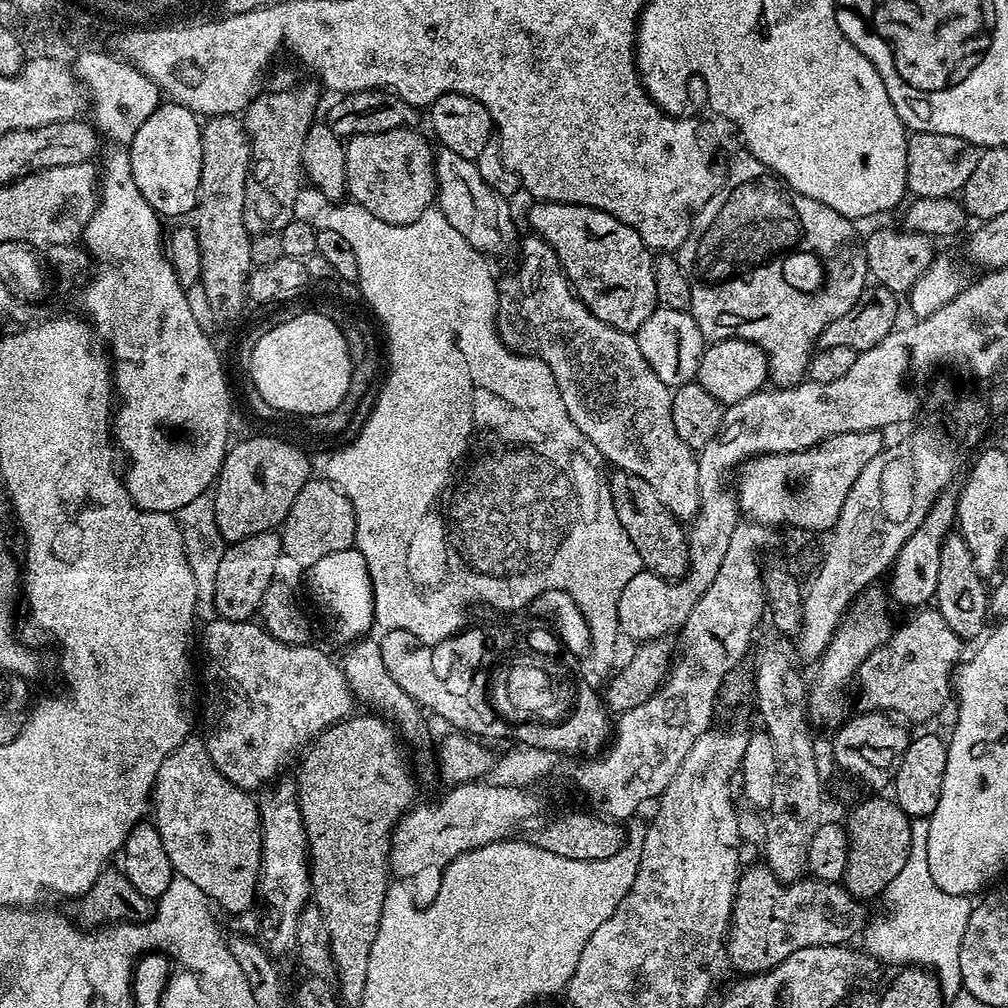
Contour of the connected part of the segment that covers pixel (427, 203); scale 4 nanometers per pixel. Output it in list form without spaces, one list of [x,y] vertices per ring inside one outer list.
[[[409,126],[382,134],[362,134],[351,137],[344,146],[347,195],[387,224],[414,223],[426,209],[433,207],[436,198],[434,148],[429,137],[416,130]]]

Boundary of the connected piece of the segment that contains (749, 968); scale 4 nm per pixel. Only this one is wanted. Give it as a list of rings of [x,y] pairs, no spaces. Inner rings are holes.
[[[757,862],[739,873],[736,882],[736,897],[732,900],[732,923],[728,925],[726,937],[726,960],[740,971],[740,974],[759,974],[769,972],[778,966],[794,950],[806,946],[830,946],[831,944],[848,944],[851,936],[859,937],[861,925],[856,925],[860,916],[861,905],[856,897],[850,895],[843,883],[828,884],[825,880],[801,878],[793,884],[783,884],[767,864]]]

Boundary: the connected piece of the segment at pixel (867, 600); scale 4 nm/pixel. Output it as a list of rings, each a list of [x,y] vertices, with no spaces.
[[[879,587],[867,588],[856,597],[852,607],[848,609],[823,656],[818,661],[815,669],[816,681],[811,681],[810,691],[806,696],[806,712],[813,721],[821,720],[824,724],[835,725],[841,719],[840,716],[840,691],[848,679],[855,677],[860,671],[862,662],[874,650],[878,650],[891,638],[894,631],[894,623],[888,617],[888,604],[890,600]]]

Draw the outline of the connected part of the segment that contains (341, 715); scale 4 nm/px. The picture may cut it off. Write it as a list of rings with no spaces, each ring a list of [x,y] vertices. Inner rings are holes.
[[[212,618],[205,624],[208,625],[205,626],[204,633],[201,636],[199,633],[198,636],[199,647],[200,644],[204,647],[204,724],[208,727],[208,733],[203,733],[202,736],[204,744],[209,750],[209,756],[213,759],[214,766],[227,780],[234,782],[234,786],[245,790],[253,790],[252,788],[260,788],[263,784],[269,783],[268,785],[271,785],[281,775],[279,772],[283,770],[288,756],[294,755],[296,751],[299,753],[309,741],[319,736],[321,732],[353,715],[354,708],[352,708],[352,704],[354,705],[354,697],[352,691],[348,689],[348,677],[345,676],[343,667],[337,661],[335,664],[322,649],[315,648],[315,643],[287,644],[278,638],[274,638],[264,627],[252,620]]]

